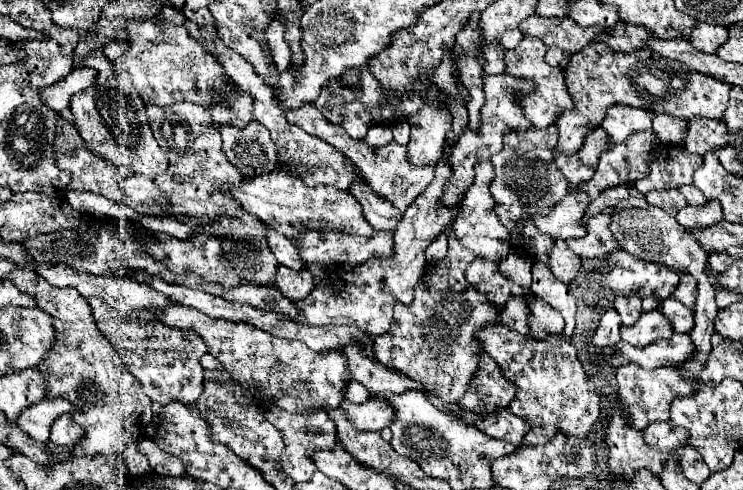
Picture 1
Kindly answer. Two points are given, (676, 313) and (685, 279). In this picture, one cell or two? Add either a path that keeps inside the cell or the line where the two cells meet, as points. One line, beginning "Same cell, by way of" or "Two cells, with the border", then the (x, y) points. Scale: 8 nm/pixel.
Two cells, with the border (672, 297), (674, 298), (674, 300), (678, 300), (679, 303), (684, 304), (684, 306), (694, 309)

